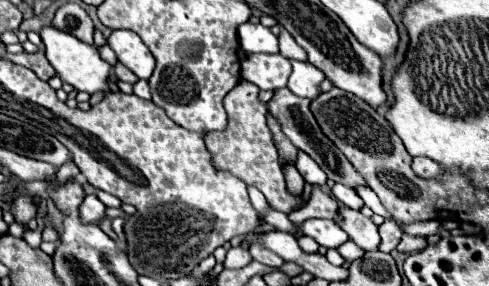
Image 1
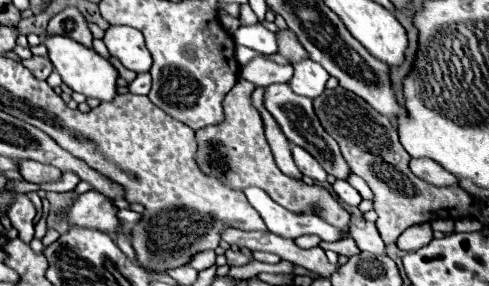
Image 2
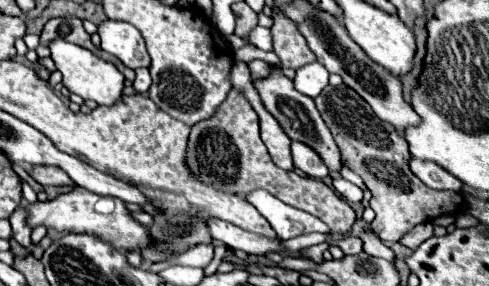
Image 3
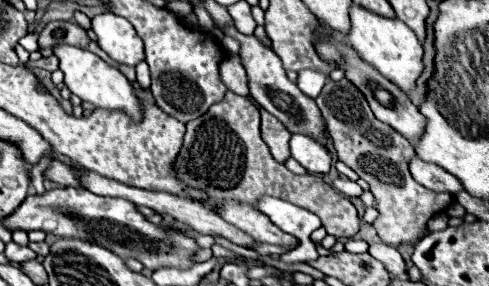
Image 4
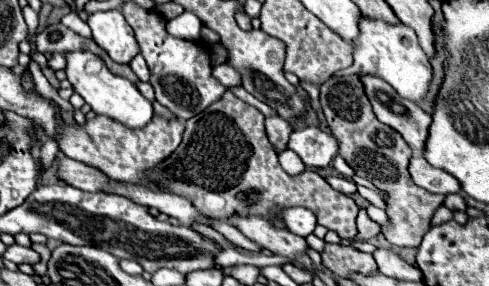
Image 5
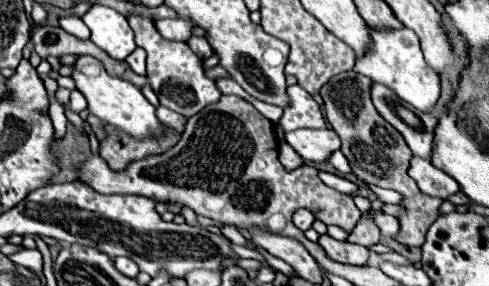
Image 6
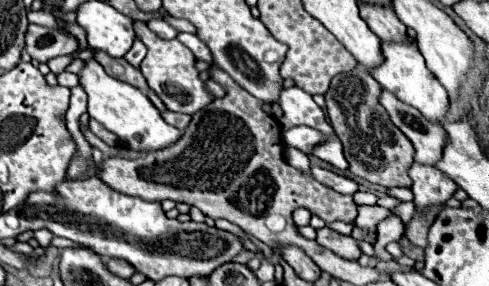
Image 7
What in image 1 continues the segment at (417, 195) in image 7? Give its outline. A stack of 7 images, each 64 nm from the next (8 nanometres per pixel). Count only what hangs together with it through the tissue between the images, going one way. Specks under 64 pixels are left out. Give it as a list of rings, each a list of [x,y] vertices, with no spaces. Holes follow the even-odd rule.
[[[414,158],[412,162],[412,170],[420,176],[420,178],[432,178],[436,174],[442,172],[442,166],[430,158]]]

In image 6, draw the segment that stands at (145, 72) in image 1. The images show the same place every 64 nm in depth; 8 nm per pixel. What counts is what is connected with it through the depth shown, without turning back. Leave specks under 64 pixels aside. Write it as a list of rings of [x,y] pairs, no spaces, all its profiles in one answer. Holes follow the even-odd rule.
[[[94,4],[82,16],[82,20],[92,32],[90,40],[104,52],[108,52],[108,56],[112,56],[114,60],[126,60],[126,56],[136,50],[134,32],[128,20],[114,8]]]

